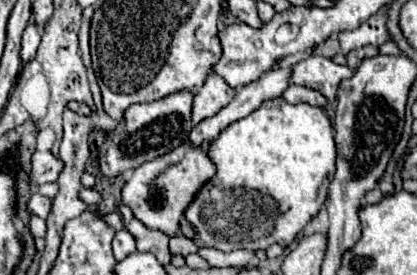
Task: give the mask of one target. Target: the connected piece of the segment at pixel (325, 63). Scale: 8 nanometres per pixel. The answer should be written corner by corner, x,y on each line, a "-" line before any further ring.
308,56
292,68
290,84
300,84
322,92
330,102
336,100
336,90
342,78
350,78
354,72
348,66
338,66
324,56

